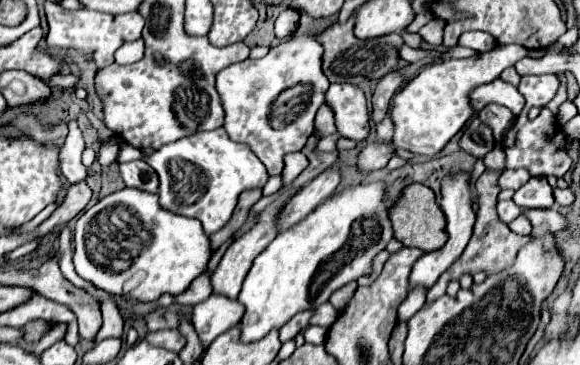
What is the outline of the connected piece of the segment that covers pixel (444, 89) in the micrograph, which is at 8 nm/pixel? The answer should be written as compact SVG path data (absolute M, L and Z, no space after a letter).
M509 44L509 46L495 46L493 50L473 58L445 60L441 64L423 68L421 74L417 74L411 82L405 84L405 88L401 88L393 96L393 106L391 106L391 116L395 122L393 144L413 154L435 156L471 118L473 110L469 104L469 92L481 84L489 84L497 80L505 68L513 66L517 60L525 56L527 50L523 46Z

